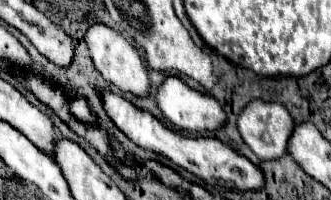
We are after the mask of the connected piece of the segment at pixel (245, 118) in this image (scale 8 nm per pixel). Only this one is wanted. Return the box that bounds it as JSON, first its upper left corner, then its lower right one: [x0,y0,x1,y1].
[237,100,295,160]

